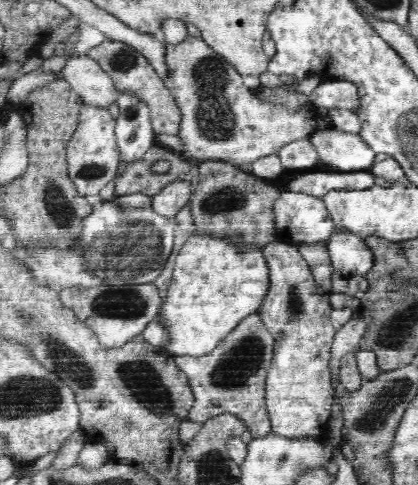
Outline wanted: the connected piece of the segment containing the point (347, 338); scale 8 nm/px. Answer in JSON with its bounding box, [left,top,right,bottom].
[330,310,366,397]

